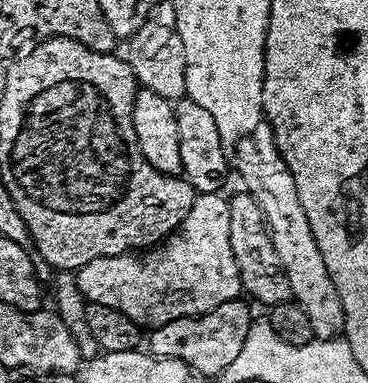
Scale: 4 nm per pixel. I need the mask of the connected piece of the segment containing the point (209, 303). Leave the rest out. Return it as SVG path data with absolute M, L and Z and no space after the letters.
M197 193L181 228L176 233L170 233L160 245L144 251L91 259L91 263L76 270L75 276L86 302L107 303L107 307L123 311L127 319L142 327L171 323L171 319L198 317L200 313L219 307L219 303L238 300L243 290L239 267L235 267L235 255L231 255L231 211L228 200L221 193Z

